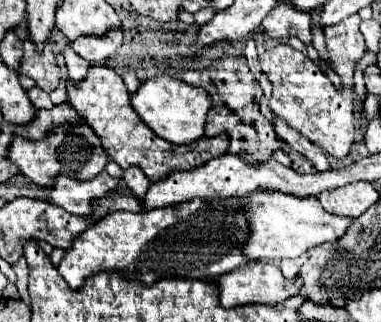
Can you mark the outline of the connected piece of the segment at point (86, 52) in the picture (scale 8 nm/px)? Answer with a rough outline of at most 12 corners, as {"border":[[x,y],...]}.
{"border":[[125,29],[107,35],[79,37],[73,41],[77,55],[103,63],[123,45]]}

